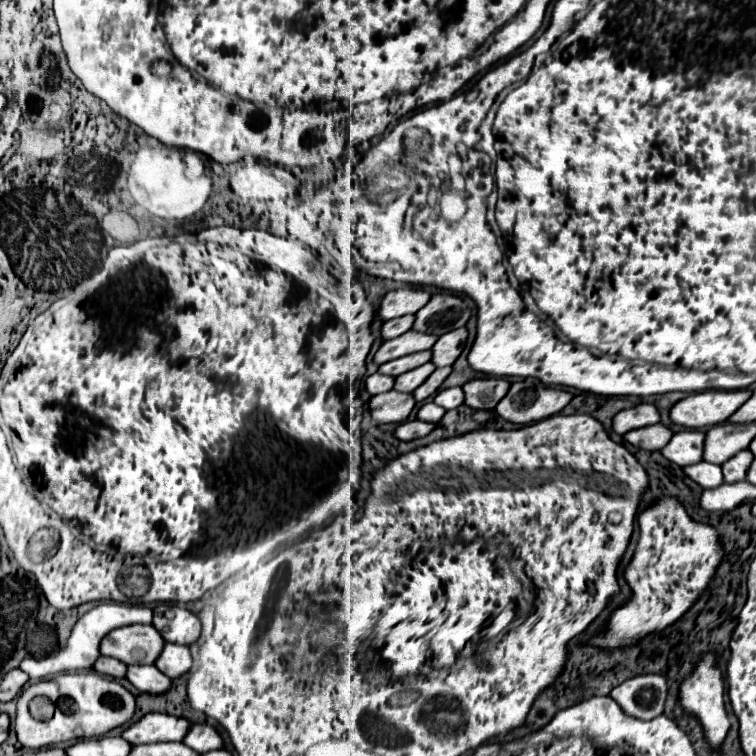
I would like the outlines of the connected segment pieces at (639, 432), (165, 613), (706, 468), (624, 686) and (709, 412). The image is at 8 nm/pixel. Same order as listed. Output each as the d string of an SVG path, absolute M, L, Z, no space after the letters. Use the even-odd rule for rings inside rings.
M654 424L654 426L644 426L644 428L636 428L628 434L624 434L624 438L638 448L644 450L662 450L670 438L672 438L672 430L666 428L664 424Z
M162 602L154 608L154 628L162 634L166 642L190 646L198 640L202 624L198 616L190 610L178 604Z
M698 462L698 464L692 464L692 466L686 466L684 468L686 476L690 476L694 482L698 482L702 488L716 488L720 486L724 480L722 480L722 470L720 466L716 464L708 464L708 462Z
M642 674L616 686L610 696L622 706L628 716L652 720L664 712L668 684L660 674Z
M704 390L676 402L670 410L674 424L684 428L710 428L726 422L748 398L752 390Z

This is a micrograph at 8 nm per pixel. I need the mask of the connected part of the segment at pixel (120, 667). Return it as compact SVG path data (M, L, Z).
M100 656L94 664L94 670L112 678L124 678L126 676L126 664L116 660L116 658L108 658L108 656Z

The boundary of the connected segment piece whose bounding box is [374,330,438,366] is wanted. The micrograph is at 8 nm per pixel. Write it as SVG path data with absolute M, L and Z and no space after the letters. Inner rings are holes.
M408 330L408 332L404 332L404 336L396 336L396 338L384 342L378 348L378 352L374 354L374 362L380 366L380 364L384 364L388 360L396 360L396 358L406 356L406 354L430 350L436 340L438 340L438 336L416 332L416 330Z

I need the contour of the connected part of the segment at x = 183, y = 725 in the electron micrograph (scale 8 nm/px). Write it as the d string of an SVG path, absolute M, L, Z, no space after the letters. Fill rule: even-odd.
M150 712L142 720L134 722L128 730L124 730L122 738L132 746L152 742L180 742L188 734L190 726L192 724L186 718Z

